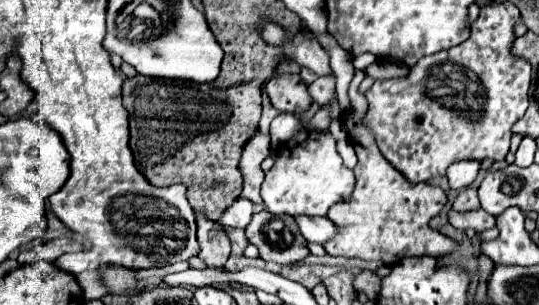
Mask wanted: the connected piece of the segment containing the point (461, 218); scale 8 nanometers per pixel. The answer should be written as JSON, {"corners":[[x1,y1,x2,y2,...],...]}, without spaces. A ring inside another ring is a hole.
{"corners":[[482,208,480,210,472,210,472,212,456,212,456,210,450,210,448,212,448,220,458,230,484,232,484,230,496,226,496,218,490,216,490,214,486,214]]}

